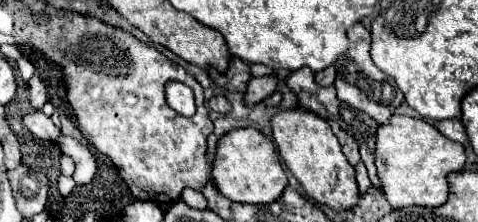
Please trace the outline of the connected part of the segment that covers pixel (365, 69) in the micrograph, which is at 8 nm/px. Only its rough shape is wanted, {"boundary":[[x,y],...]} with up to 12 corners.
{"boundary":[[363,23],[337,59],[337,99],[385,125],[403,93],[369,55]]}

